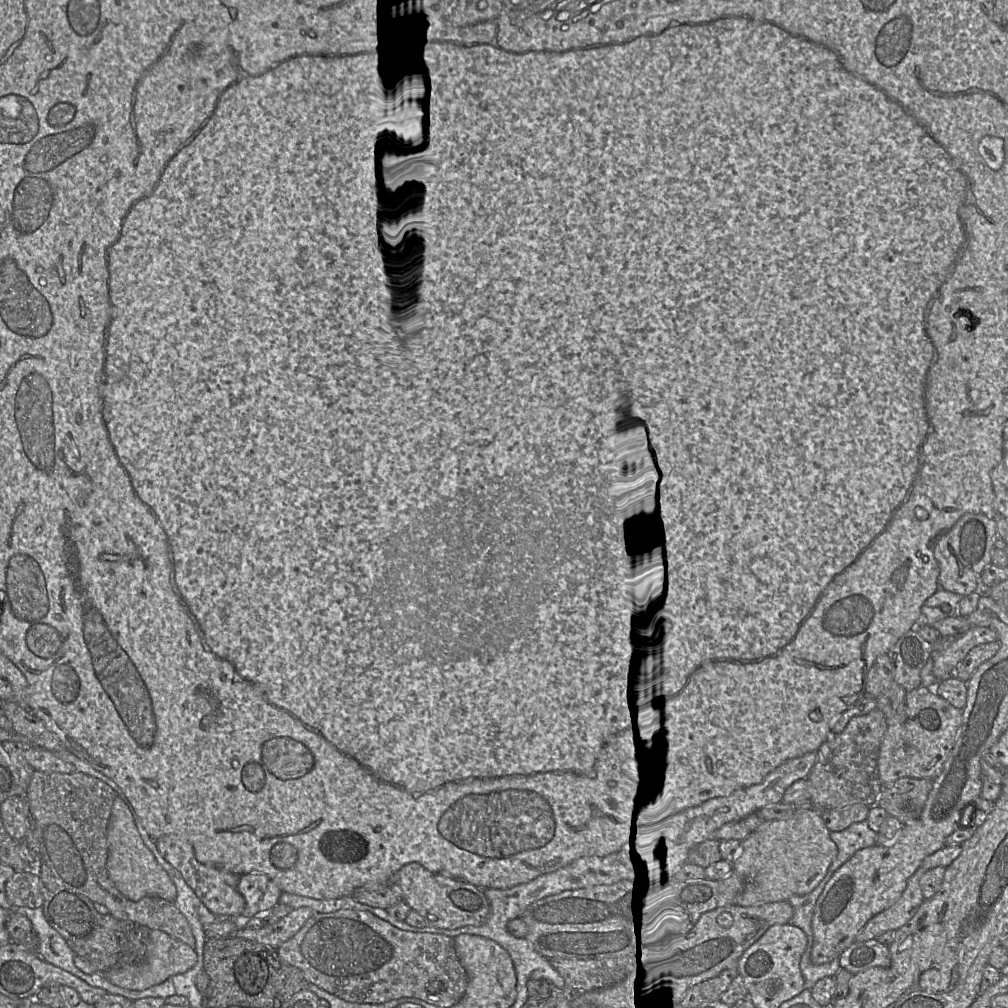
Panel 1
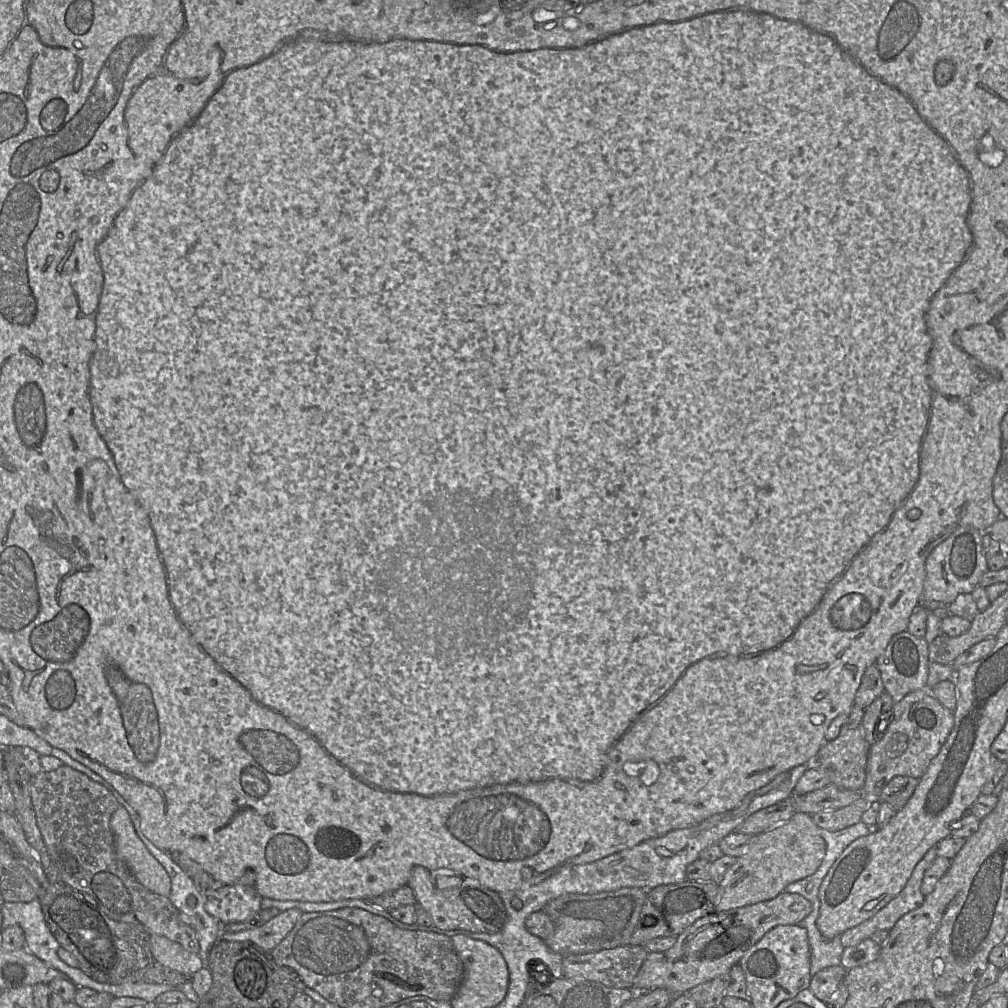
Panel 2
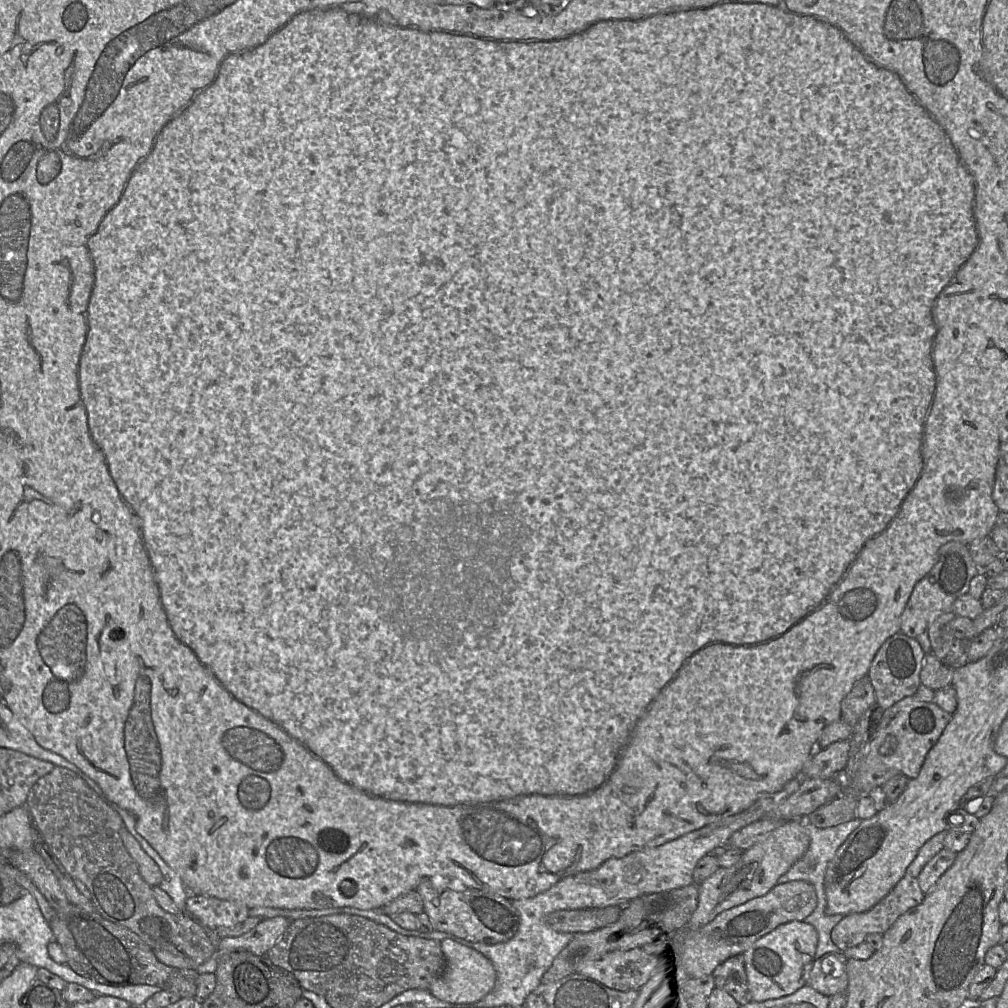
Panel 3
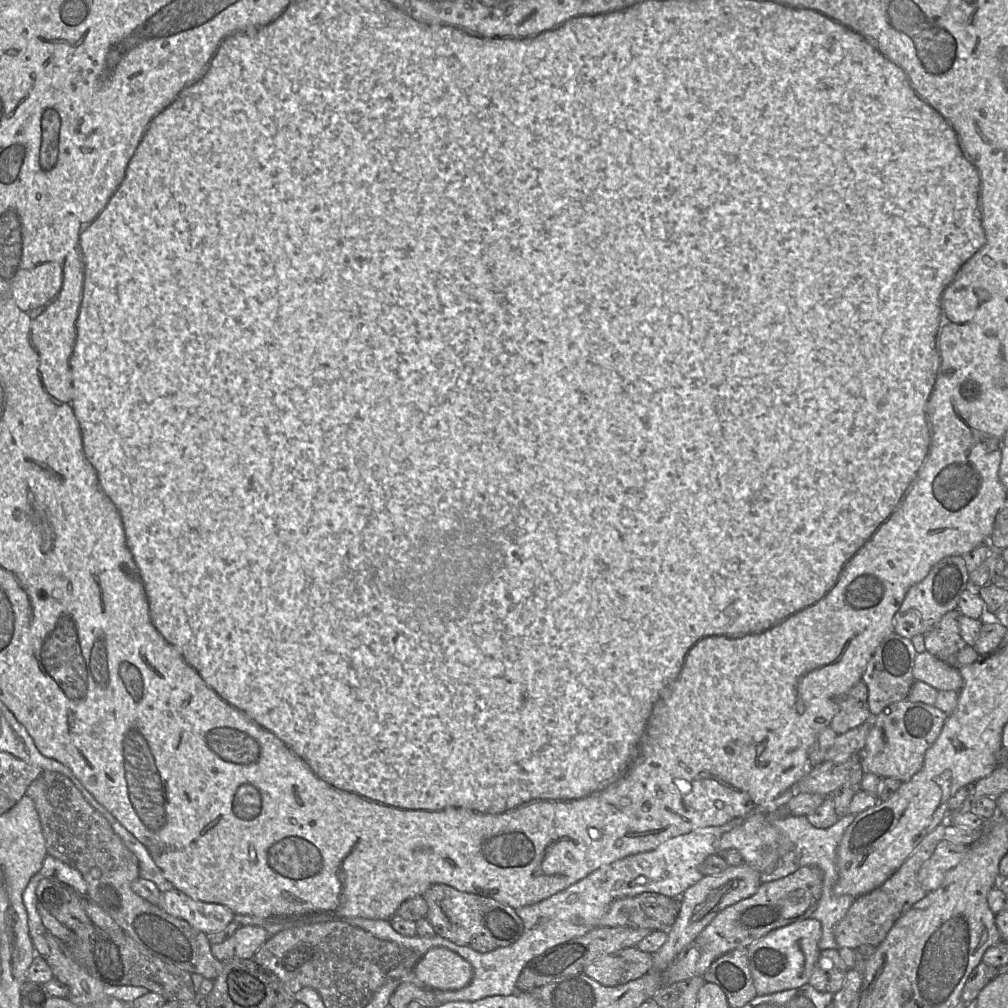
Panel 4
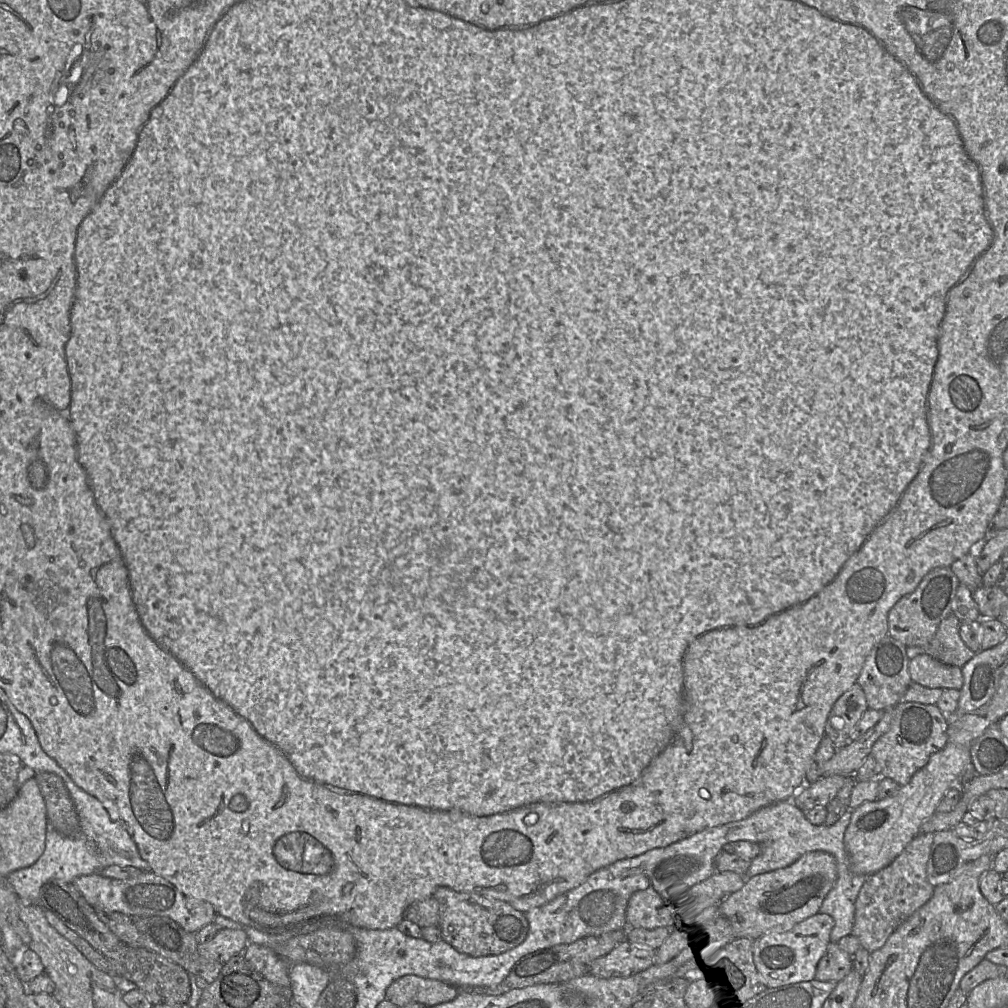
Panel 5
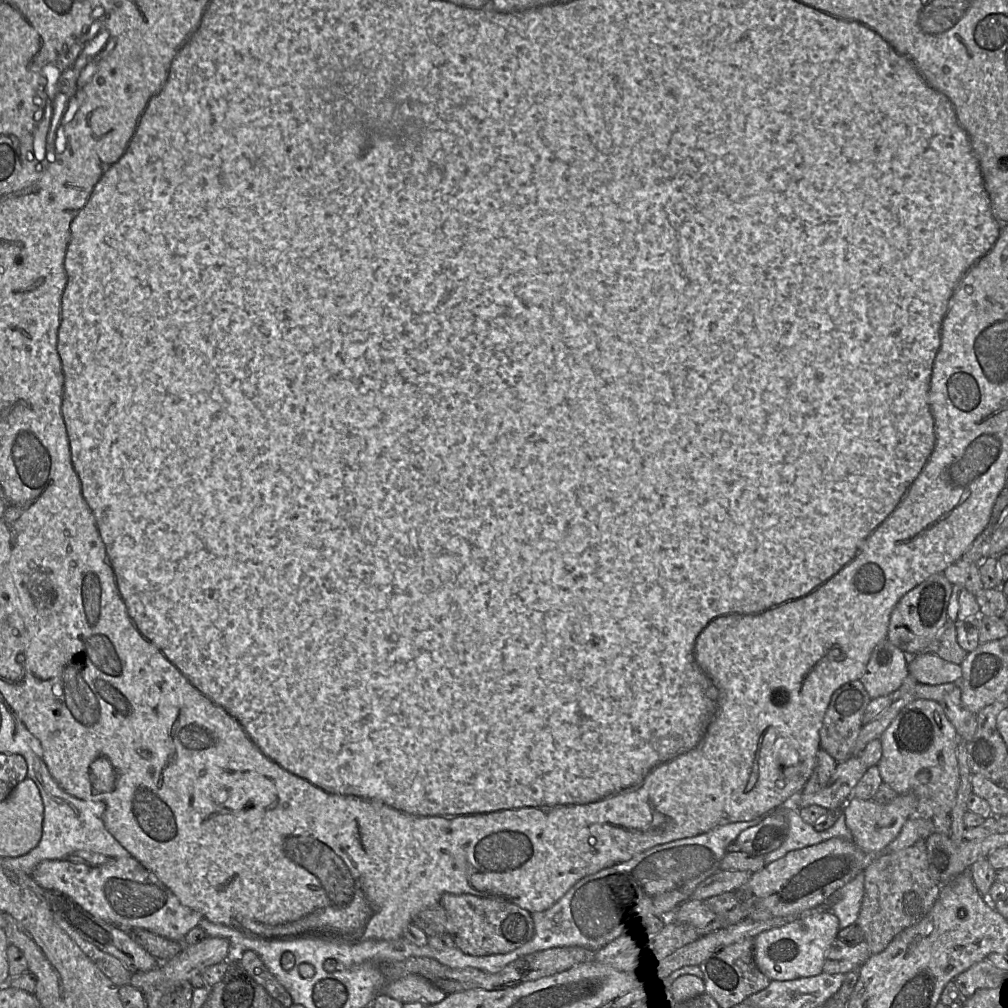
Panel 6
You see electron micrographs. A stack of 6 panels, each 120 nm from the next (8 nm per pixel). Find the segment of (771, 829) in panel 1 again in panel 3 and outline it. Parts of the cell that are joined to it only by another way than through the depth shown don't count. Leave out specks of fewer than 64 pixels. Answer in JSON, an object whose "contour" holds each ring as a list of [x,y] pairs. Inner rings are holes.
{"contour":[[[804,819],[783,822],[765,839],[743,851],[741,858],[734,865],[720,867],[700,883],[697,908],[686,928],[696,931],[710,923],[721,912],[768,893],[777,884],[778,878],[807,851],[810,839],[803,823]]]}

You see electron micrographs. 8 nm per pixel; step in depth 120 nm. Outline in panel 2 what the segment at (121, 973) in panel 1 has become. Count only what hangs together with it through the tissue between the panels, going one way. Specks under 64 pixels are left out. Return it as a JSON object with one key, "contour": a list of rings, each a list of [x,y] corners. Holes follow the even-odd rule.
{"contour":[[[161,935],[150,936],[150,950],[153,958],[161,965],[191,977],[204,968],[199,954],[184,949],[179,943]]]}

